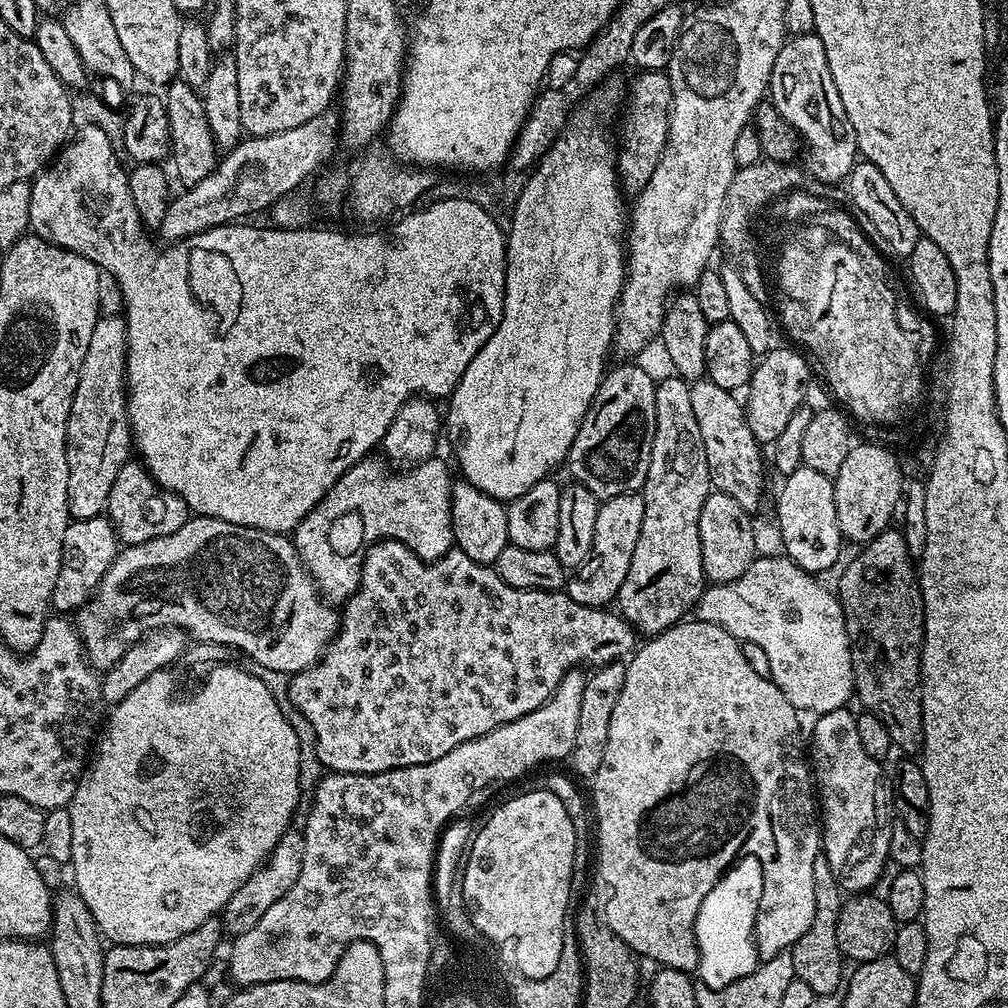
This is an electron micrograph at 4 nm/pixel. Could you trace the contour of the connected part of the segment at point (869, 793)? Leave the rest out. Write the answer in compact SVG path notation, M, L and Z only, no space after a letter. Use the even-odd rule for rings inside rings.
M847 707L833 712L821 712L815 717L816 725L810 732L810 760L814 765L814 776L818 781L818 808L822 813L822 852L836 872L840 887L848 894L864 894L884 872L884 863L889 863L891 828L894 808L890 803L890 784L881 761L870 758L858 742L856 716L848 713Z

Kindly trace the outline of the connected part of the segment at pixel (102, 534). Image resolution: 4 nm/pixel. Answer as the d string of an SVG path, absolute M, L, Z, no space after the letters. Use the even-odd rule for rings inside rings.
M103 515L95 516L89 520L72 520L66 530L66 538L62 538L62 558L64 561L58 570L58 582L54 582L51 607L60 614L72 614L76 609L81 608L96 593L96 588L102 582L106 570L110 570L117 551L116 532L112 528L112 523Z

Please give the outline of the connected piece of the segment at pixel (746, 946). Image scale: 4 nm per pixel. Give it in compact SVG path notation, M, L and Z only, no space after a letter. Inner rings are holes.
M742 854L737 857L737 860L734 864L731 865L724 872L724 875L721 876L718 883L711 888L709 894L706 894L706 897L702 900L701 906L698 908L698 914L695 916L695 942L699 950L699 966L697 968L696 974L699 978L699 981L709 986L710 989L720 990L724 986L730 985L730 983L737 981L738 978L744 977L746 974L755 972L757 965L760 963L759 952L756 946L755 938L755 926L756 926L756 914L757 906L761 904L762 900L762 889L765 886L765 872L762 870L762 862L760 859L754 857L754 855Z

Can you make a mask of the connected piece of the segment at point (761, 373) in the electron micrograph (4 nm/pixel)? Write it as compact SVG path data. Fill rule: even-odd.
M773 347L771 350L763 353L759 357L758 363L752 370L752 382L746 389L746 419L750 430L754 434L754 438L760 441L761 445L775 445L778 434L782 434L782 430L786 430L786 422L790 422L790 418L794 416L794 410L798 410L804 403L804 391L808 388L808 379L812 376L812 368L809 357L803 351L797 350L795 347L779 348Z

